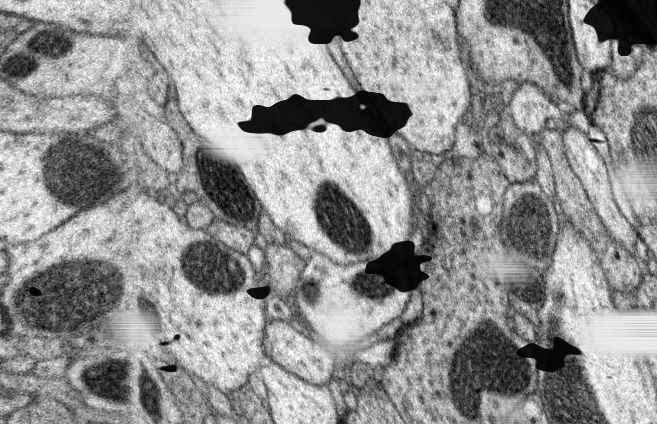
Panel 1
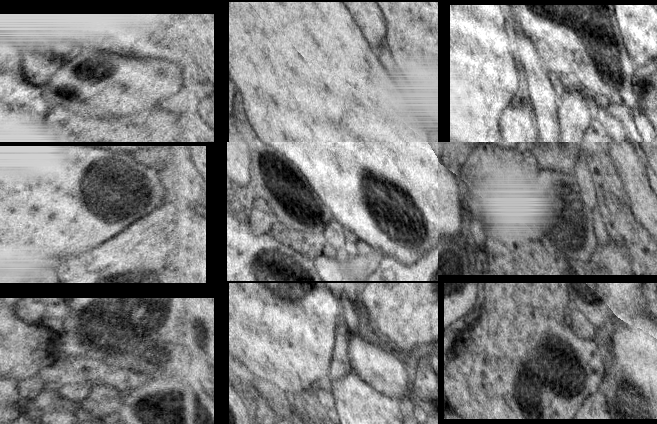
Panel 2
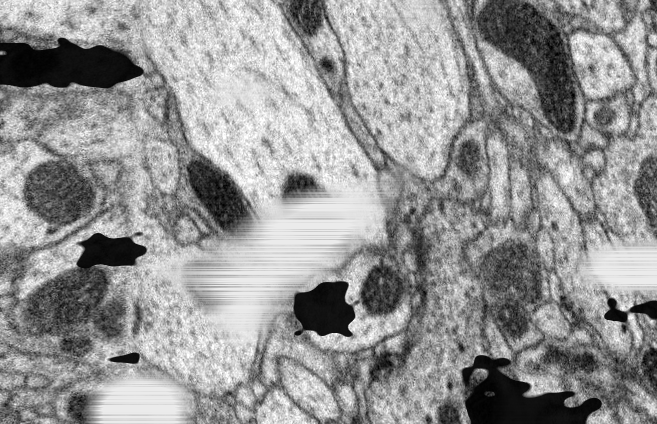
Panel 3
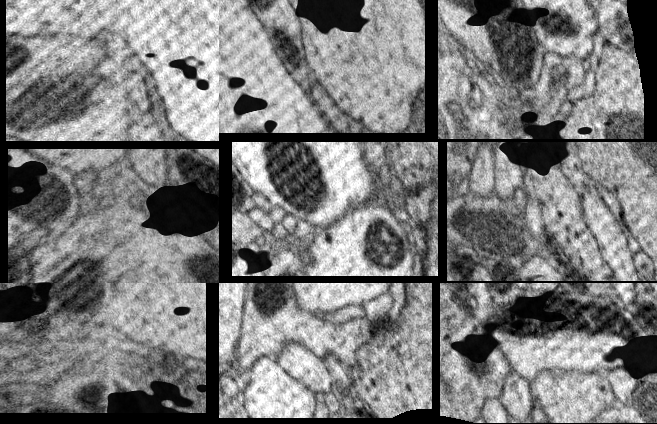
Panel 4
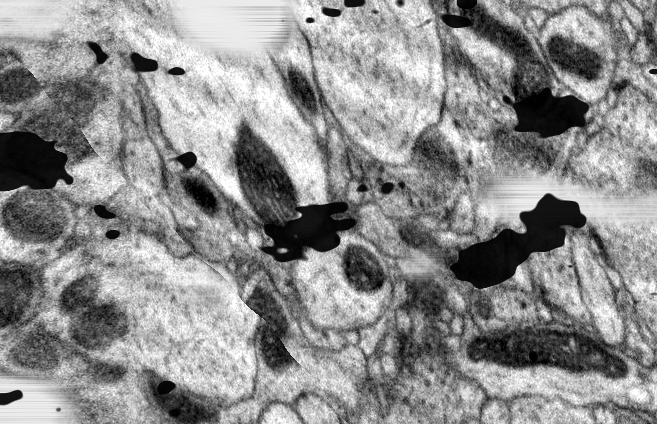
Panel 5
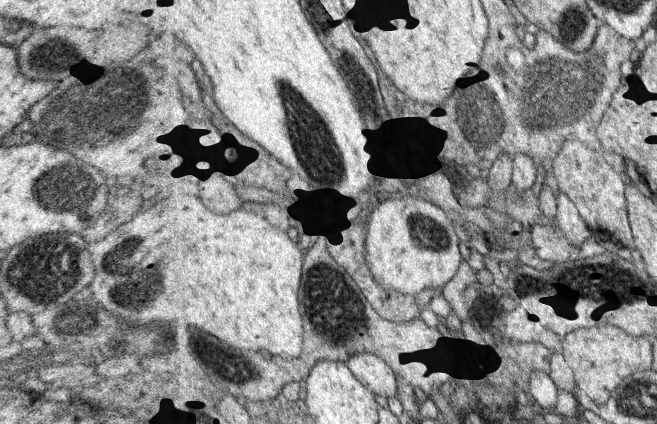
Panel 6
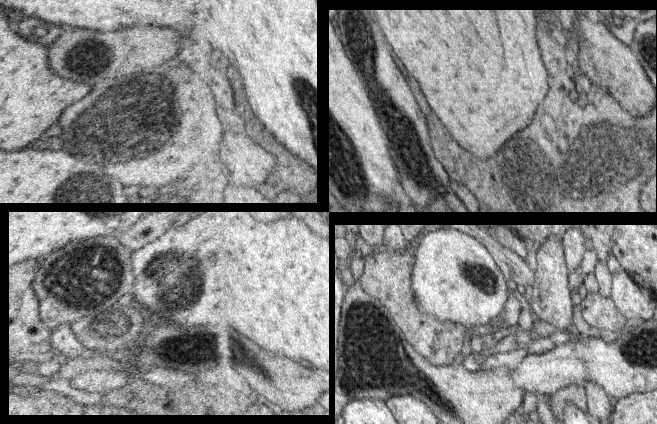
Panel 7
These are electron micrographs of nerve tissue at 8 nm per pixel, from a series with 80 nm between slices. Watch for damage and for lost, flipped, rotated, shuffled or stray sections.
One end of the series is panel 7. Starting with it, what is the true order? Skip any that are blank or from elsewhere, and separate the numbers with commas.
7, 6, 5, 4, 3, 2, 1

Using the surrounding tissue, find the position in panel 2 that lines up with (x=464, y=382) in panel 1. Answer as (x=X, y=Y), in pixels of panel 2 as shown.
(x=529, y=385)

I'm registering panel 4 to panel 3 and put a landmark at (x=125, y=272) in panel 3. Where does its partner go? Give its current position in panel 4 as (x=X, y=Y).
(x=120, y=267)

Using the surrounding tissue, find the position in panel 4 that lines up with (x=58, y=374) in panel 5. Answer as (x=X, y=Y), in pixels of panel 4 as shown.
(x=37, y=335)

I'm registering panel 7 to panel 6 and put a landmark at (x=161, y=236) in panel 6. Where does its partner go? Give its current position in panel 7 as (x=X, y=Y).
(x=209, y=244)

